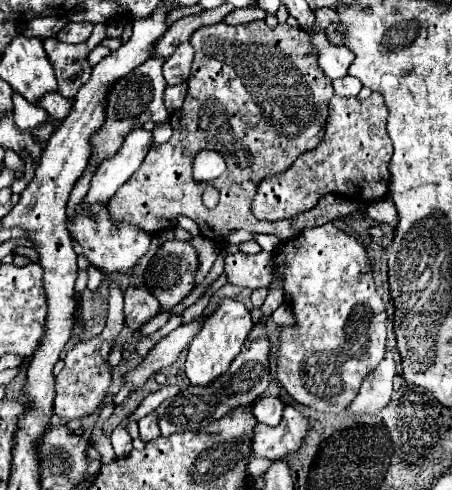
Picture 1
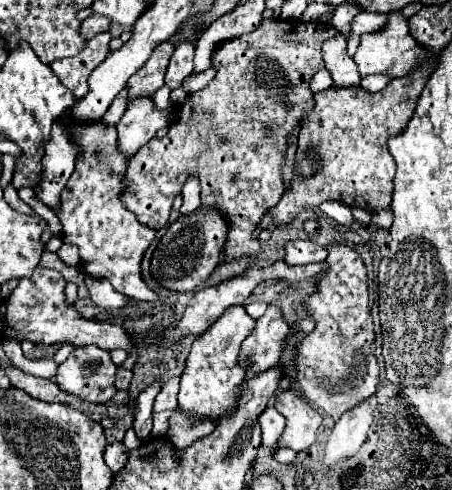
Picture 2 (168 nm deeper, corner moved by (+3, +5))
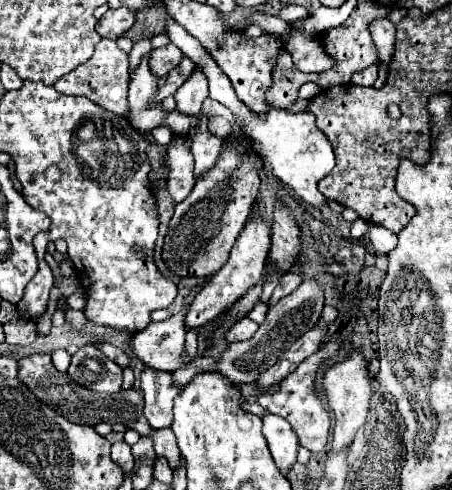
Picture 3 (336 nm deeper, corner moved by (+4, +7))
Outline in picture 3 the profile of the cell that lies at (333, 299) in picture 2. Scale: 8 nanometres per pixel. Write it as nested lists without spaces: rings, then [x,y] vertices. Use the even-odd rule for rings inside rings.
[[[354,353],[350,359],[336,363],[334,367],[330,367],[324,373],[324,387],[326,387],[326,397],[328,403],[334,411],[336,423],[334,423],[334,439],[332,439],[332,451],[340,453],[342,449],[350,447],[356,431],[366,423],[366,415],[368,415],[368,405],[370,405],[370,377],[368,377],[368,369],[364,365],[364,355]]]

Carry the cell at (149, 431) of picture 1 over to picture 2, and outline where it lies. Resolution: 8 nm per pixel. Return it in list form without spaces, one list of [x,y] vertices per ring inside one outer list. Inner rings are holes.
[[[179,377],[169,379],[163,385],[163,389],[159,391],[159,395],[155,397],[153,411],[159,413],[159,411],[173,411],[173,409],[177,409],[177,391],[179,391]]]

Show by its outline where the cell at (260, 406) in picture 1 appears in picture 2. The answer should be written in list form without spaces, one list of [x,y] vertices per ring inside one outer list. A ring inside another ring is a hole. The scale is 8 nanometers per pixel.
[[[267,407],[261,417],[259,417],[259,425],[263,429],[263,445],[271,449],[271,453],[277,449],[277,439],[285,427],[285,419],[279,415],[279,411],[275,407]]]

